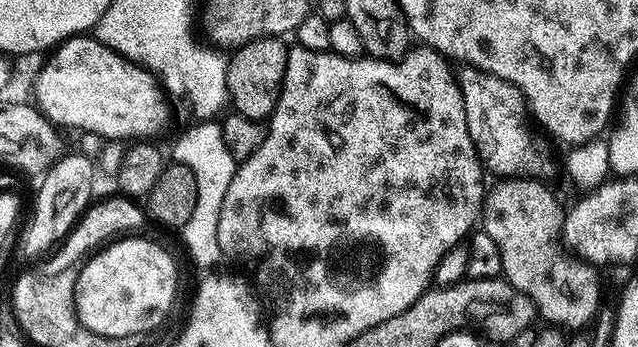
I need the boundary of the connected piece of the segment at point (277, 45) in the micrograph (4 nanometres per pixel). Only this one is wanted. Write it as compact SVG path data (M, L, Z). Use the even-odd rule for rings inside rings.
M278 36L258 37L236 48L226 62L225 83L230 104L236 114L263 121L273 113L281 94L282 77L286 71L288 46Z

